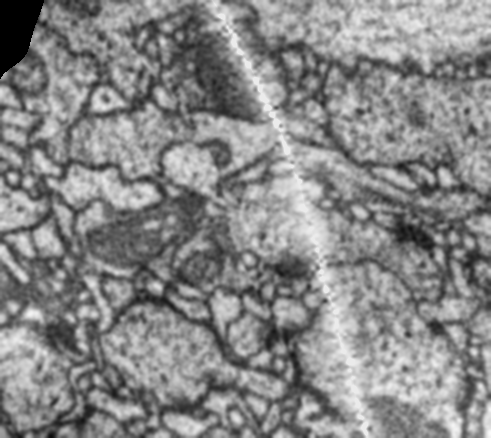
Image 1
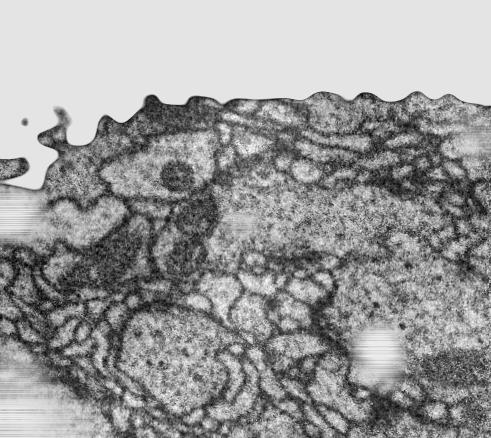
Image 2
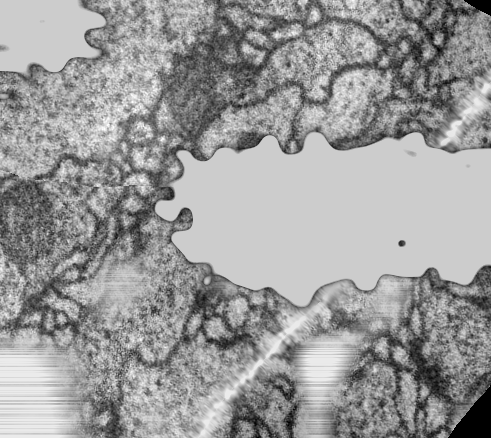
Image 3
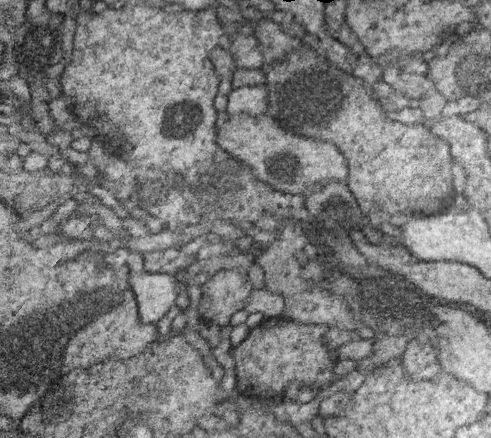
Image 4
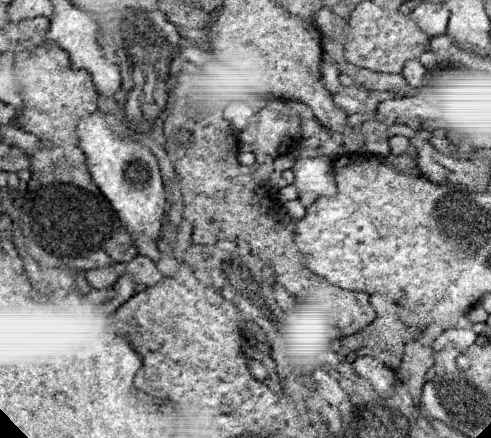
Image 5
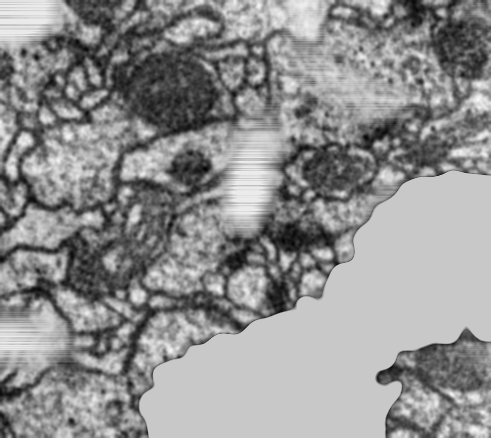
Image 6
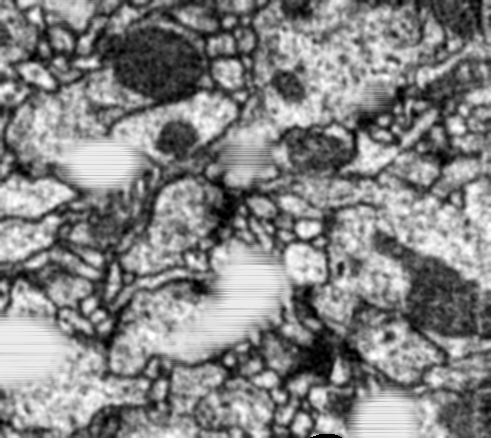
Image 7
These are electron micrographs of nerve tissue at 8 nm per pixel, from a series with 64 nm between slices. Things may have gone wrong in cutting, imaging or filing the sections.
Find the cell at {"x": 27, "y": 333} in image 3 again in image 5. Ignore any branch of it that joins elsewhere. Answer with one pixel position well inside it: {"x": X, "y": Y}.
{"x": 330, "y": 388}

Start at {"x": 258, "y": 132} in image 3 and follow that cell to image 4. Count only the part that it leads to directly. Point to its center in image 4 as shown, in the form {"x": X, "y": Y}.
{"x": 288, "y": 161}

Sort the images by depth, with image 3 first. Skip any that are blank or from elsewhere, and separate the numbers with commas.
3, 2, 1, 5, 6, 7, 4

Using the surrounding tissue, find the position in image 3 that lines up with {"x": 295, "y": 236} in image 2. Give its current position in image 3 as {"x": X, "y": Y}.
{"x": 196, "y": 274}

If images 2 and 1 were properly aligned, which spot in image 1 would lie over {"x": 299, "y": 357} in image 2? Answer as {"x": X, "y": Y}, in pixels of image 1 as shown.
{"x": 273, "y": 400}

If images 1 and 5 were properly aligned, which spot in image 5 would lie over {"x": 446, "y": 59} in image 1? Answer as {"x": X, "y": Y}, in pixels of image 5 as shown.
{"x": 159, "y": 418}

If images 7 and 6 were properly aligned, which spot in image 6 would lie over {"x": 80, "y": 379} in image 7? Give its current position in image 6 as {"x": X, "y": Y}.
{"x": 101, "y": 407}

